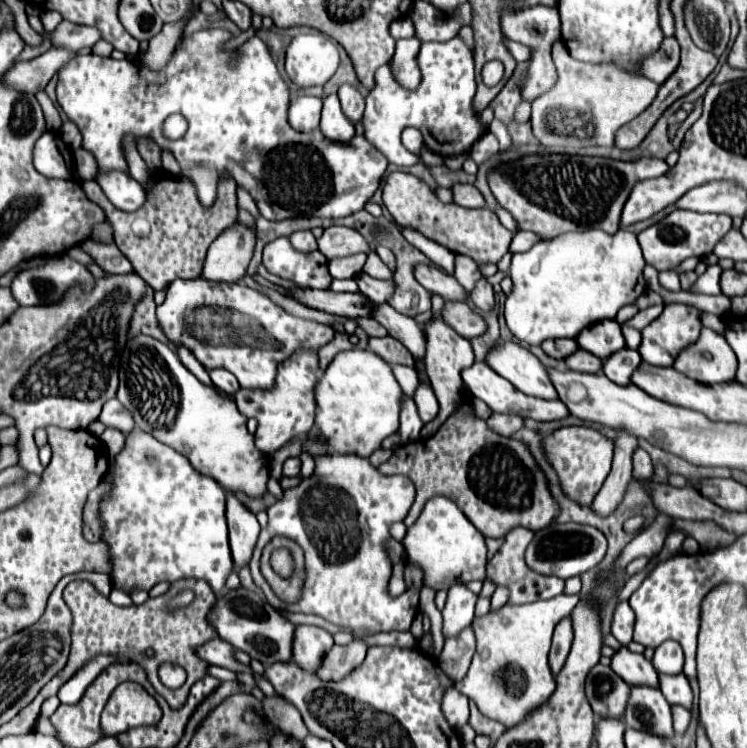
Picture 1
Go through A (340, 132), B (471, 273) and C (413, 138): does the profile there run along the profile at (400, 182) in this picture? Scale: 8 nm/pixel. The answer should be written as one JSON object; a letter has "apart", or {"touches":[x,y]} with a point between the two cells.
{"A":"apart","B":{"touches":[469,257]},"C":"apart"}

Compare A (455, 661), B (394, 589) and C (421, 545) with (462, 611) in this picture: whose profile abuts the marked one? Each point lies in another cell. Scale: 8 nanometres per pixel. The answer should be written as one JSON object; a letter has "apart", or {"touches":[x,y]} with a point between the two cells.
{"A":{"touches":[459,633]},"B":"apart","C":{"touches":[455,583]}}

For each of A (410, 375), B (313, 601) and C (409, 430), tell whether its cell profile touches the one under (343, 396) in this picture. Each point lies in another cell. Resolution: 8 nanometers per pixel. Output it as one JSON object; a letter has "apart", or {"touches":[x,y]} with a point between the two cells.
{"A":{"touches":[396,380]},"B":{"touches":[349,453]},"C":{"touches":[399,413]}}

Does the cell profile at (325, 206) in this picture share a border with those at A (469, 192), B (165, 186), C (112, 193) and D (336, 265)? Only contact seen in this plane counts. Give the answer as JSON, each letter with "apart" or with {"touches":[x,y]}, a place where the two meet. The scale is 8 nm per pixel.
{"A":"apart","B":{"touches":[196,190]},"C":{"touches":[113,170]},"D":"apart"}

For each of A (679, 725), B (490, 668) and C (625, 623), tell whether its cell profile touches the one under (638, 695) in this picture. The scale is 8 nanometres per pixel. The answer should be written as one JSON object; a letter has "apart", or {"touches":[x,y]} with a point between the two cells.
{"A":{"touches":[672,721]},"B":"apart","C":"apart"}

